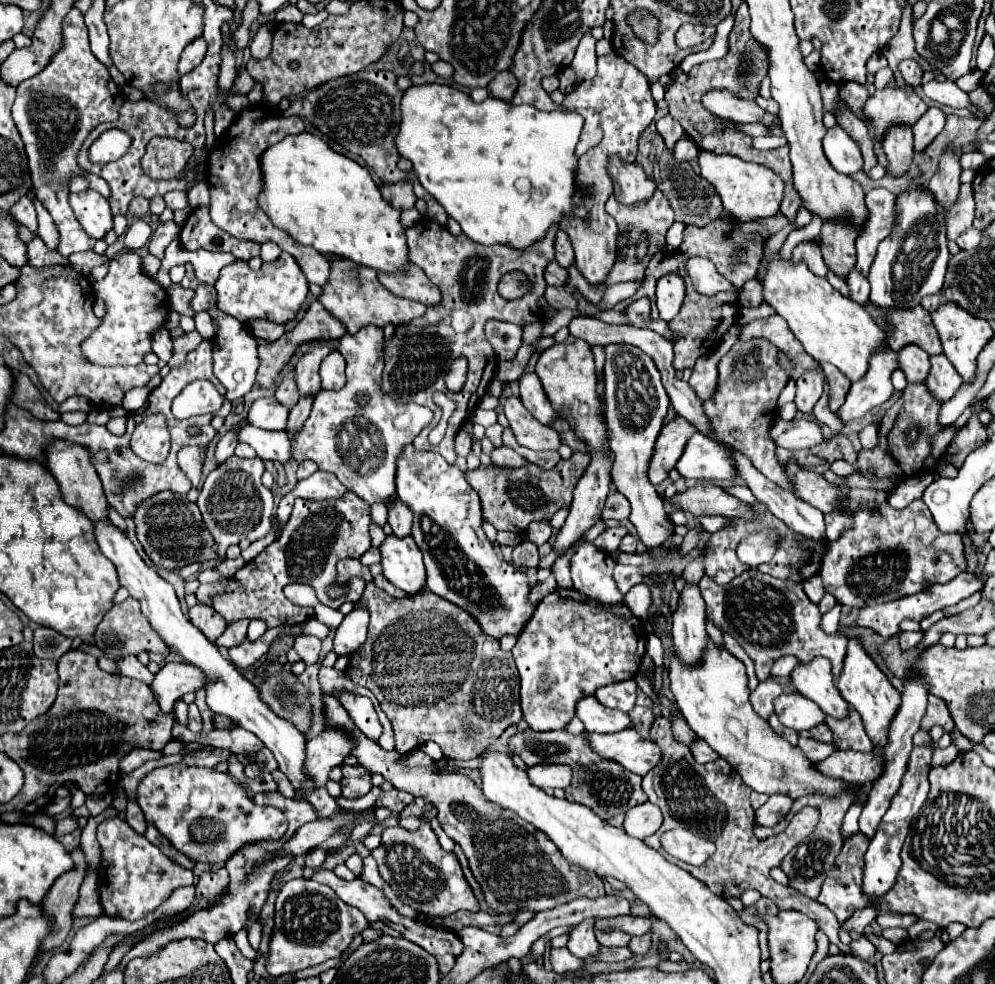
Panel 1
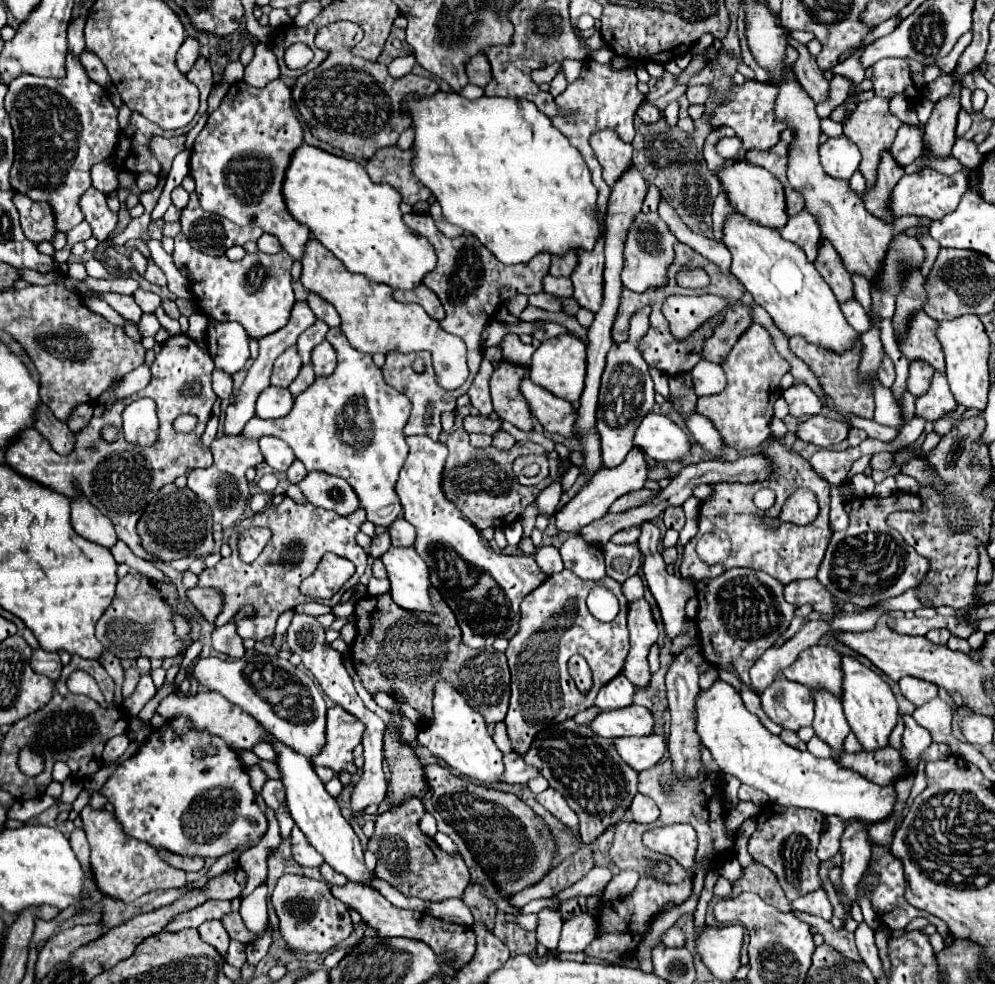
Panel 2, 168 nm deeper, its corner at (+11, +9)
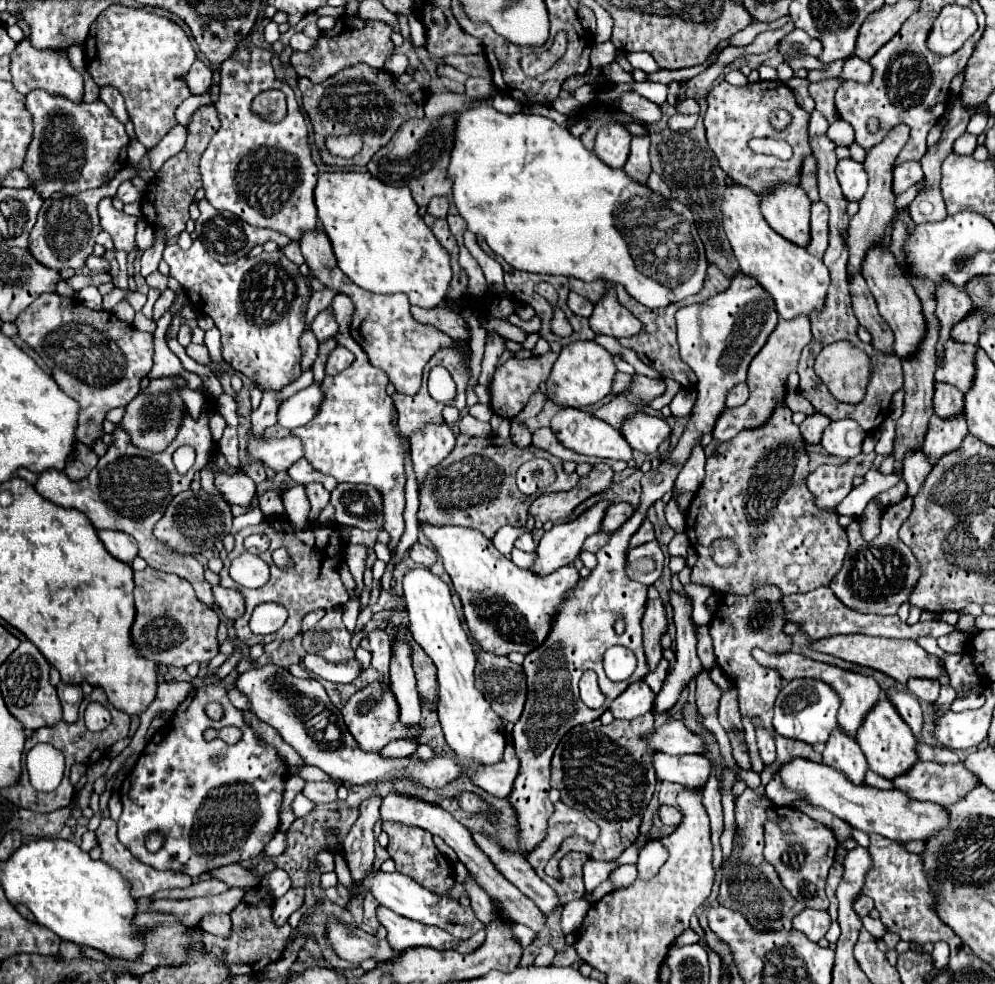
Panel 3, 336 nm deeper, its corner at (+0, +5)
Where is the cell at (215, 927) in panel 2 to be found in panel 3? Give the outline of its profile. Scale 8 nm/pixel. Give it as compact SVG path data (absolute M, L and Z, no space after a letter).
M206 915L200 919L200 929L224 937L230 933L230 915Z

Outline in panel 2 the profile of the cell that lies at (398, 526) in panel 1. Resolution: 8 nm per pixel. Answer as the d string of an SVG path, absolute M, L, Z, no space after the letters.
M399 515L391 525L389 525L389 535L391 535L391 543L393 545L413 545L413 537L415 537L415 529L413 525L409 525L409 521L405 521L403 515Z

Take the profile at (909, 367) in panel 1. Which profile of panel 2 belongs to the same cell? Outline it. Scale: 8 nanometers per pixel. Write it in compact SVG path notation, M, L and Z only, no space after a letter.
M911 361L911 365L909 365L909 379L907 379L907 391L913 393L915 397L925 393L933 373L935 373L933 367L927 365L925 361Z

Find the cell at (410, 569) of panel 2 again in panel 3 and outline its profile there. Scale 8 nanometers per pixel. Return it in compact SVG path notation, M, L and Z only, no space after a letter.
M412 569L404 577L404 597L408 603L406 611L410 615L410 631L414 641L426 651L438 669L438 717L450 749L460 759L472 757L482 765L500 761L506 745L504 725L488 705L486 697L474 685L474 643L460 625L448 585L428 569Z

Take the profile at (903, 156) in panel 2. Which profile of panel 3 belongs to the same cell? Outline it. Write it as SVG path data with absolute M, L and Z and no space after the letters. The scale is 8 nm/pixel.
M912 161L912 163L904 163L904 165L898 165L894 169L894 181L892 181L892 191L896 195L904 193L906 189L910 189L912 185L920 183L924 179L924 173L922 173L922 167L920 163Z

